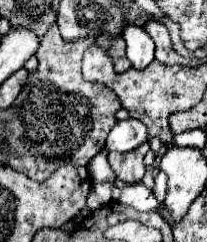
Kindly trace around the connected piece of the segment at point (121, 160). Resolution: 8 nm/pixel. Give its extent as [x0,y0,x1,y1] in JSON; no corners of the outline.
[108,143,150,183]

